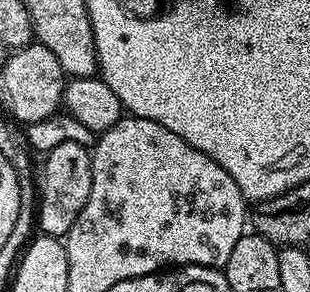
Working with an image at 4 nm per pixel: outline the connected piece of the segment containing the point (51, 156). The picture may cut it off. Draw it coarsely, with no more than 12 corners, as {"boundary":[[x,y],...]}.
{"boundary":[[59,143],[39,169],[35,217],[69,236],[91,195],[92,152]]}

